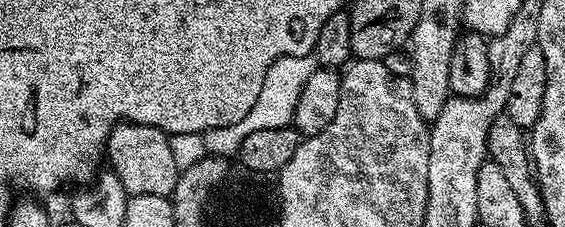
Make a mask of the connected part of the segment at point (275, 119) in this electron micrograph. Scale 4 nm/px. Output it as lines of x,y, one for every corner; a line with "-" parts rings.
312,54
276,58
274,64
270,64
270,68
266,72
266,80
262,80
262,92
258,92
258,100
254,104
254,108
250,108
250,112
246,112
245,118
238,120
238,124
203,131
208,154
213,158
231,159
231,154
232,157
239,155
242,140
246,140
246,136
250,136
250,132
258,132
262,128
292,125
294,108
298,105
298,95
301,94
306,80
310,80
310,76
314,76
317,68
316,59

